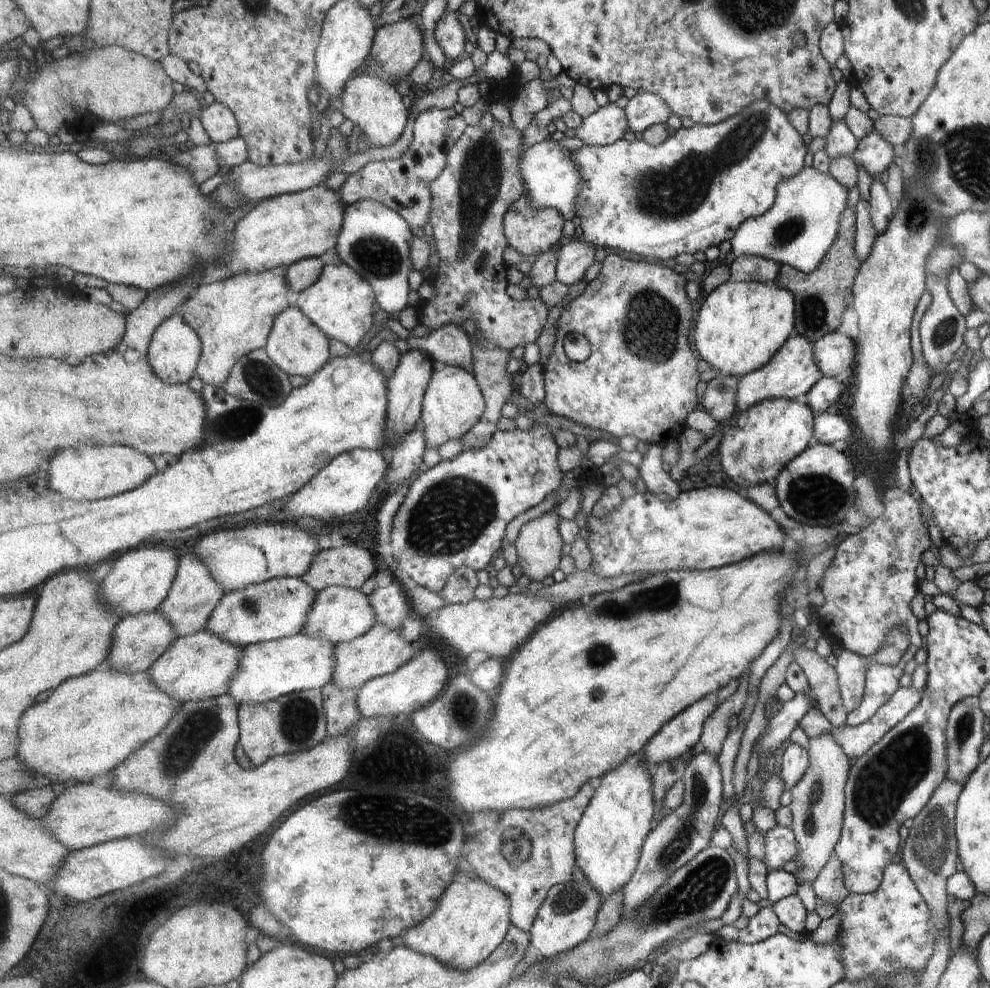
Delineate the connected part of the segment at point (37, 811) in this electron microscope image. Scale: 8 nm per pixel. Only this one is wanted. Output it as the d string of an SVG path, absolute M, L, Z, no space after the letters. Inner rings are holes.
M48 785L41 789L32 789L20 793L14 796L11 801L33 819L45 819L58 796L58 788Z

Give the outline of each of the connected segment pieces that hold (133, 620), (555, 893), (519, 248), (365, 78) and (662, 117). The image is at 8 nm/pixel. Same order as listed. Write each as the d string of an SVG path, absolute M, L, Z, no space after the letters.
M160 609L123 617L119 627L114 631L112 648L105 666L125 673L149 671L178 638L174 625Z
M586 879L553 886L537 914L530 933L530 945L539 951L540 958L555 958L574 950L592 938L604 902L604 897Z
M527 193L511 206L504 219L508 245L518 253L536 256L548 252L559 244L559 240L563 238L563 224L565 218L557 210L534 208Z
M358 73L347 85L342 95L340 109L343 115L361 129L364 147L387 147L395 144L405 126L409 111L405 108L401 94L397 92L394 84L378 78L376 75Z
M646 91L629 100L625 113L630 130L642 134L654 125L667 123L672 115L669 104L660 95Z

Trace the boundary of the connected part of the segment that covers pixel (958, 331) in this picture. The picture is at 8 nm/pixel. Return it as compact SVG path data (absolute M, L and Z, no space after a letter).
M925 273L924 290L931 296L931 303L919 322L920 350L924 362L938 374L945 370L947 364L953 360L954 353L962 344L962 335L966 330L965 318L957 312L946 290L946 278L935 279L929 273Z

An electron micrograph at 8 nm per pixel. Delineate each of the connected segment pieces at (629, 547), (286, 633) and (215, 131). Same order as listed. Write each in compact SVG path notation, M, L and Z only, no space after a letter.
M705 486L703 489L682 492L677 499L671 499L669 502L661 502L661 500L659 500L654 493L650 493L649 491L645 491L643 494L634 494L625 501L621 502L619 508L613 510L613 512L609 515L602 518L593 518L589 514L587 522L590 529L590 536L587 542L593 556L592 566L594 568L594 572L599 574L601 577L608 578L614 578L624 573L631 573L632 571L635 571L636 573L640 573L642 571L645 576L651 576L684 569L693 571L712 570L754 557L758 553L781 551L788 542L788 538L785 536L784 531L781 530L775 522L773 522L770 515L766 511L763 511L759 506L756 506L751 500L747 500L747 498L739 496L737 492L731 492L729 488L717 488L717 486Z
M280 577L227 593L208 623L211 633L245 648L302 633L316 606L318 592L302 577Z
M215 100L203 107L200 120L213 143L230 142L240 134L234 112L223 102Z

